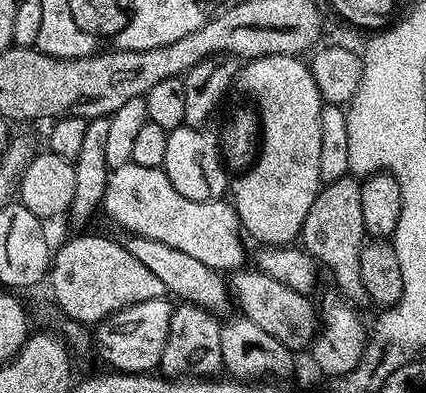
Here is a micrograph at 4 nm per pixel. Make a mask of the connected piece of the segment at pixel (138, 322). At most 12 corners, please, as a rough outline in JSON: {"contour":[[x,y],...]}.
{"contour":[[153,298],[94,325],[93,344],[117,372],[151,374],[173,304]]}

